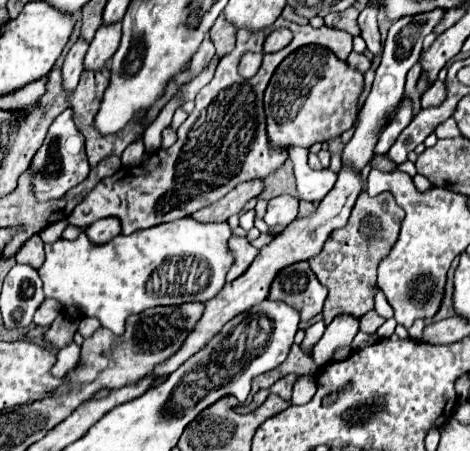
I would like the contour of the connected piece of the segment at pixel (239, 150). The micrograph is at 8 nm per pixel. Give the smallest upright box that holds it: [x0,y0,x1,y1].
[69,18,353,234]

